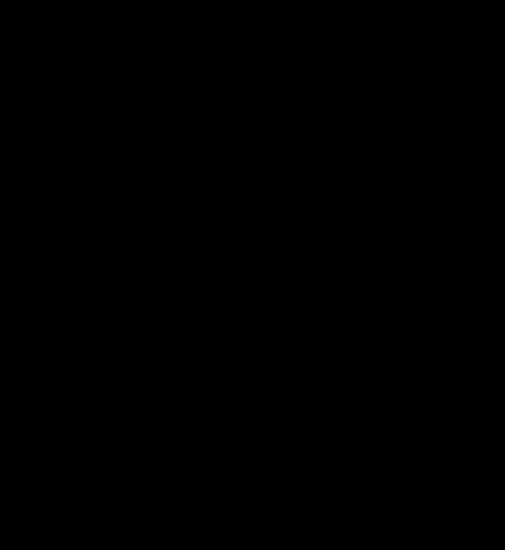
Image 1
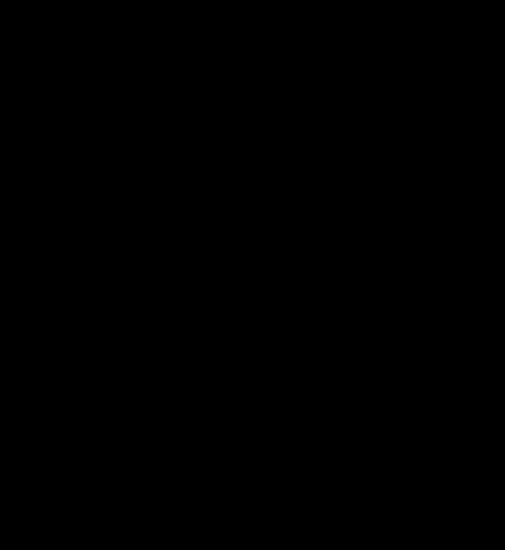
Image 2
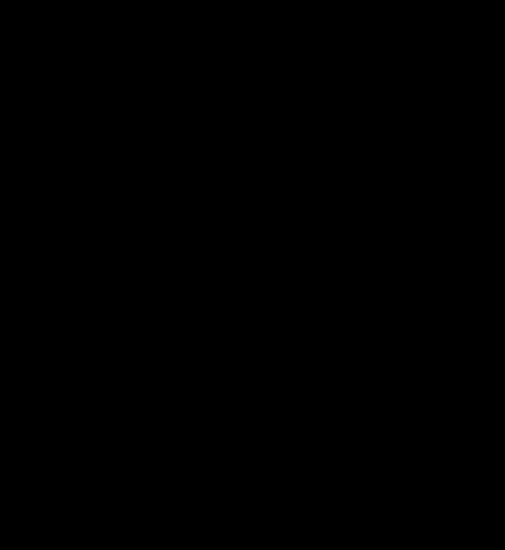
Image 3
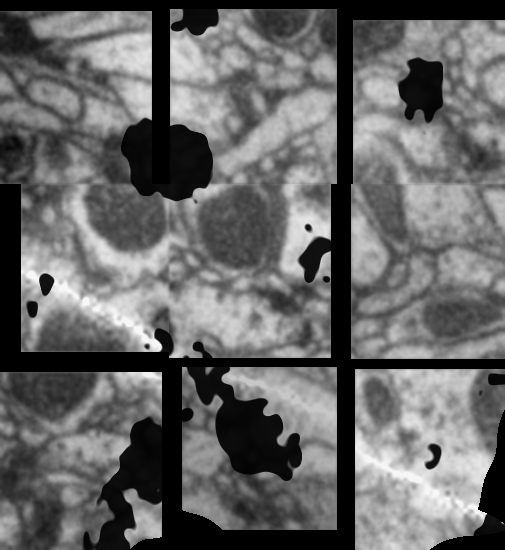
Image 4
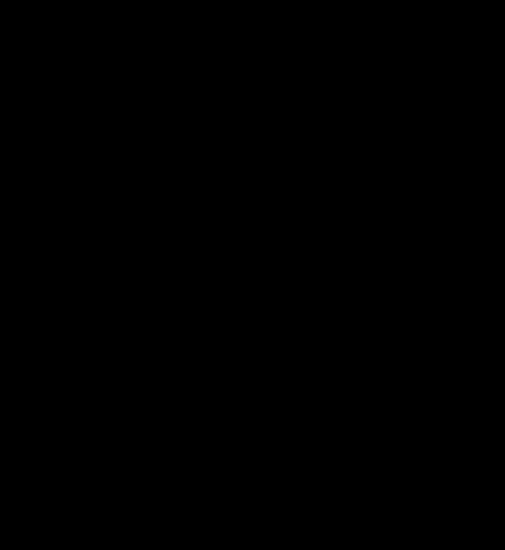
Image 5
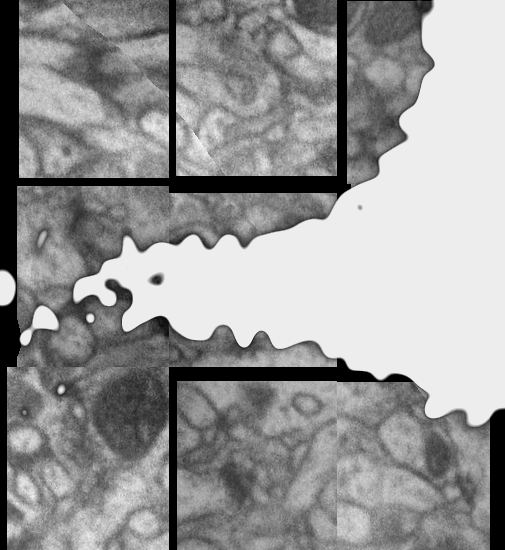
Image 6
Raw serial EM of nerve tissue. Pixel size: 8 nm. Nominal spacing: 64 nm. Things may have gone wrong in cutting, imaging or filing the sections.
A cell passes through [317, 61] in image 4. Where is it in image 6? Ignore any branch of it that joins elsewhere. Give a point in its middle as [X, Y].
[386, 76]

